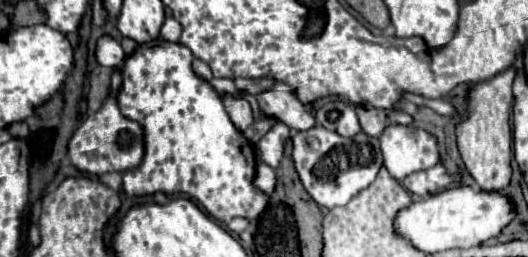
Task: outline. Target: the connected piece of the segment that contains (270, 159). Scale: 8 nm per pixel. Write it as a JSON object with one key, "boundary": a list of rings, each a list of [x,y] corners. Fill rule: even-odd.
{"boundary":[[[275,122],[275,126],[271,126],[271,130],[259,140],[261,158],[265,164],[271,168],[279,166],[279,160],[283,157],[283,144],[289,137],[290,128],[285,124]]]}

